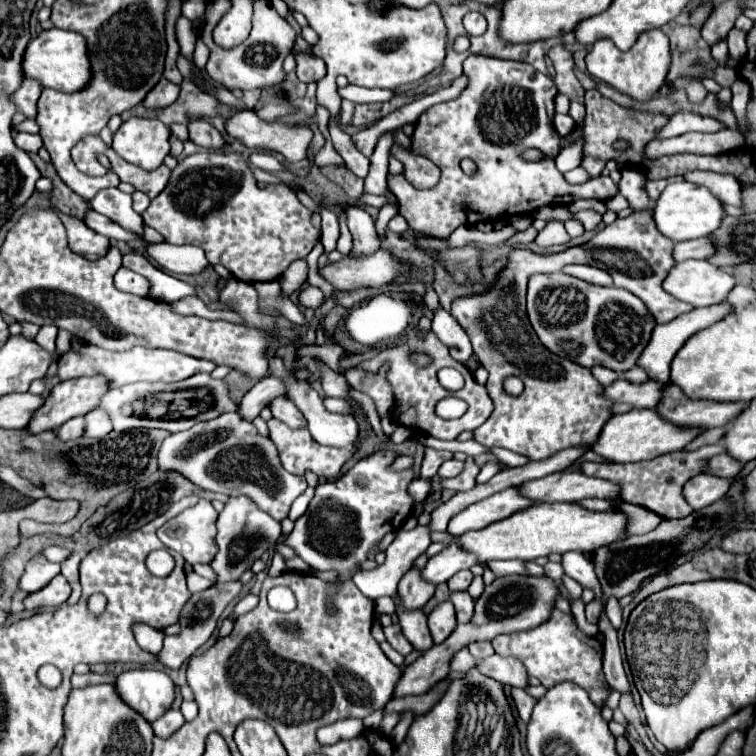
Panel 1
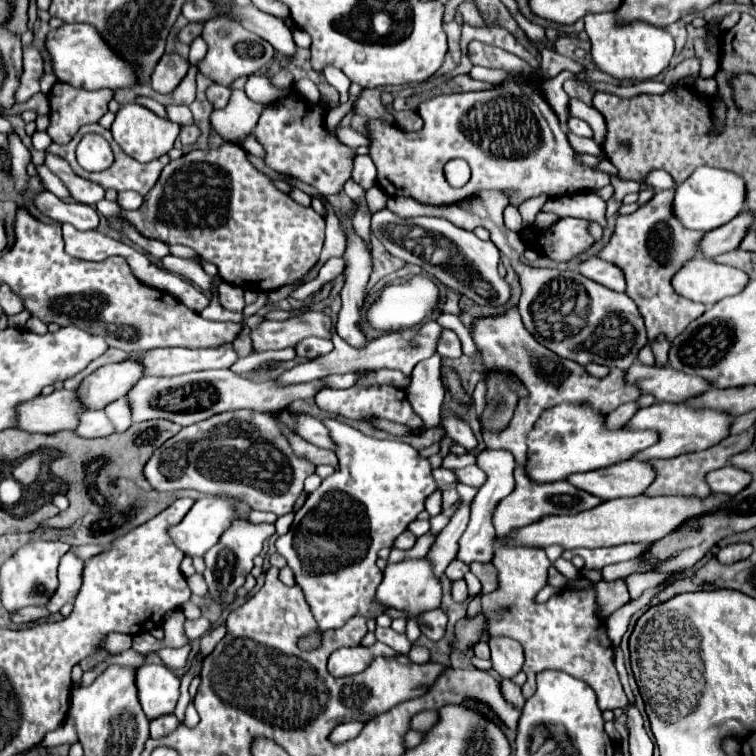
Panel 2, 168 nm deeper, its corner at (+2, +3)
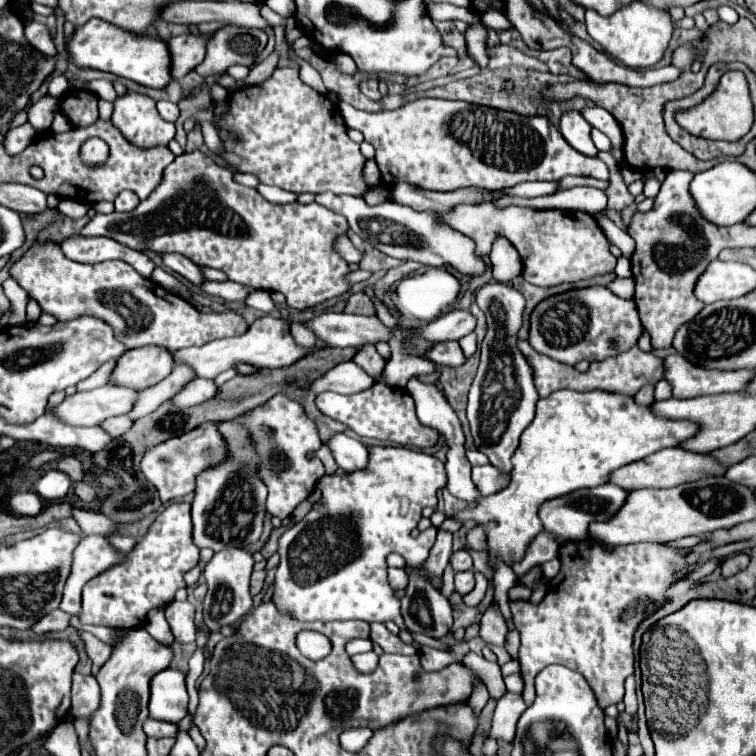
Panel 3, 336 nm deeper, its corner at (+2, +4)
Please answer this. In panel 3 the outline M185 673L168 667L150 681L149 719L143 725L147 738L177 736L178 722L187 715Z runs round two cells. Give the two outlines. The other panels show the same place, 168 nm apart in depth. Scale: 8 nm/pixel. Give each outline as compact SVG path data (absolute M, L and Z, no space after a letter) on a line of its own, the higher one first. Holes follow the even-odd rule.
M170 667L156 673L150 681L149 718L178 724L188 712L186 688L185 673Z
M152 718L146 719L143 725L143 731L147 738L167 738L177 736L178 725L169 721L159 721Z

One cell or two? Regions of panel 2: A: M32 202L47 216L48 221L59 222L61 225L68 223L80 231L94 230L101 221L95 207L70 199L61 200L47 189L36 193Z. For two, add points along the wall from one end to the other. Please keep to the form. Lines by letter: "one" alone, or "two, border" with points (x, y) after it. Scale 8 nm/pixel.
A: one

